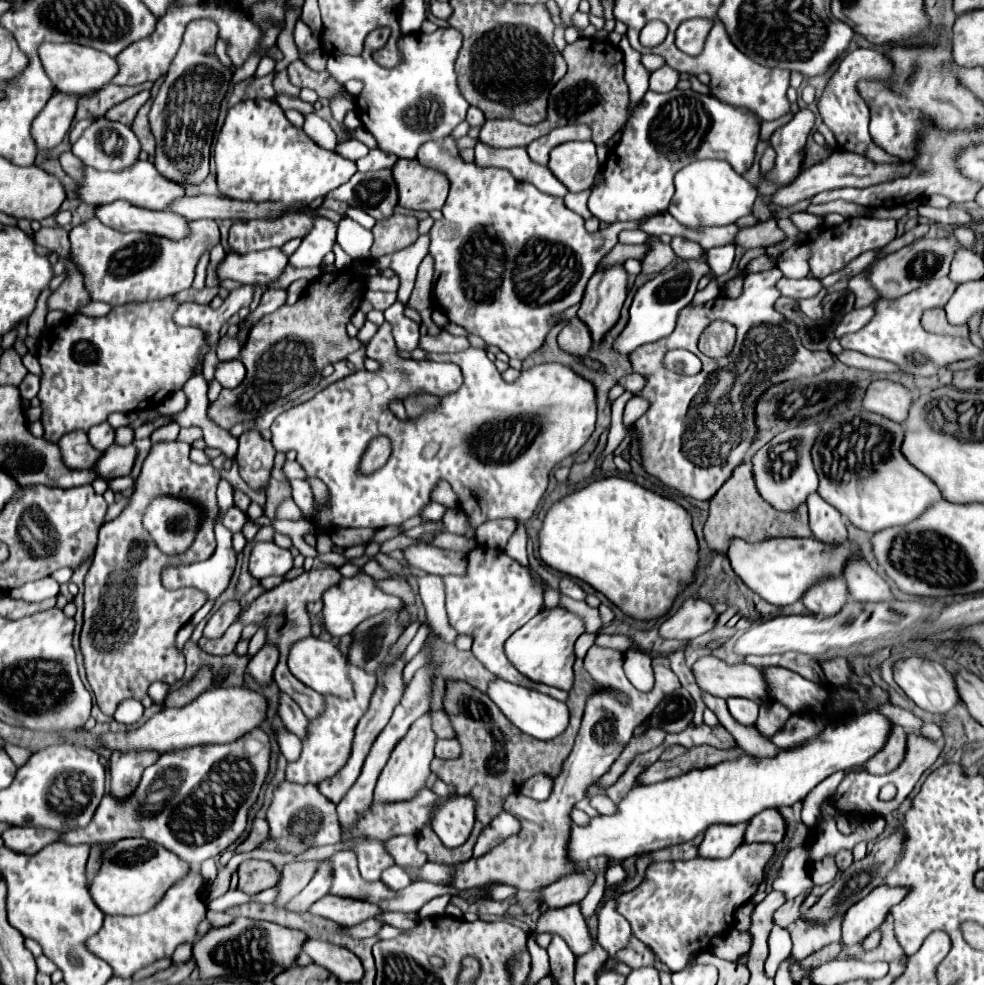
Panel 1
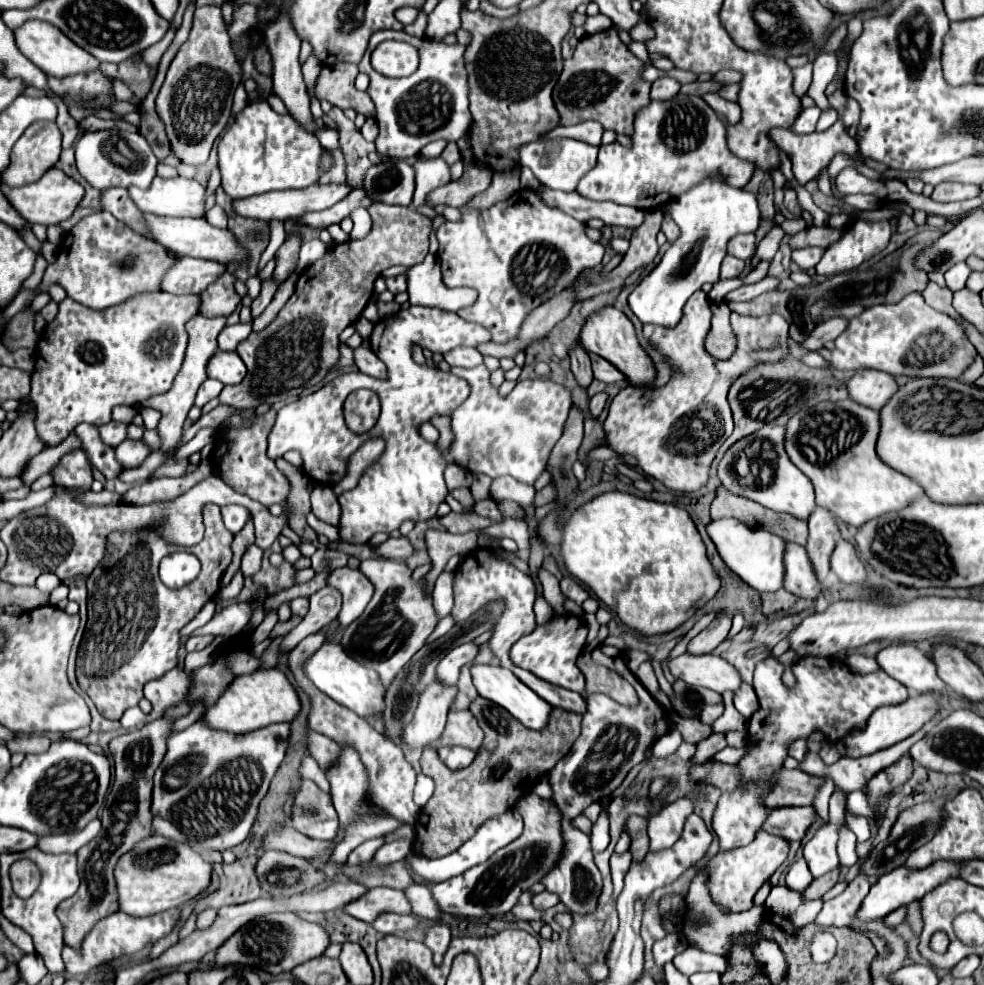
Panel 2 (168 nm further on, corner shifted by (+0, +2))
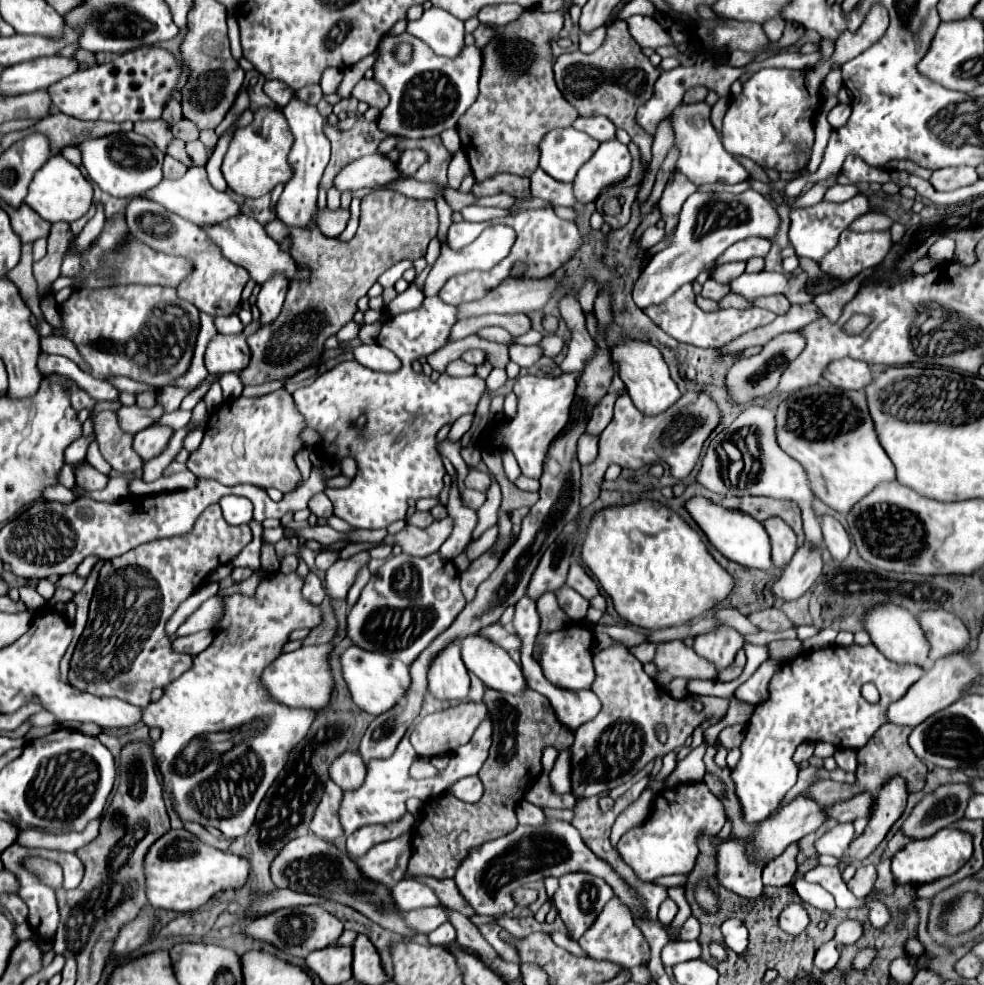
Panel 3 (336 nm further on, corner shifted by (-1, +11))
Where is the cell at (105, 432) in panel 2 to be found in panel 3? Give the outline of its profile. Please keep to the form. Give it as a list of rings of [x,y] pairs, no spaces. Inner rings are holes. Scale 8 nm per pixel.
[[[137,405],[133,407],[121,407],[117,411],[117,421],[121,425],[121,429],[125,429],[125,433],[139,433],[141,429],[153,425],[159,417],[163,415],[161,407],[153,407],[153,409],[139,409]]]

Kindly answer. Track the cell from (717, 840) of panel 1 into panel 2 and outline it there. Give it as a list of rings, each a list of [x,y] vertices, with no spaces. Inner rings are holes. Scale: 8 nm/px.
[[[800,658],[792,672],[796,684],[788,688],[782,682],[784,666],[774,660],[762,660],[754,670],[754,690],[760,700],[760,708],[748,722],[748,752],[740,758],[740,790],[722,792],[714,812],[712,828],[720,838],[722,850],[732,850],[752,842],[756,830],[762,828],[768,808],[764,798],[776,786],[776,772],[788,758],[788,748],[798,738],[808,740],[810,734],[822,732],[832,744],[840,742],[852,730],[866,726],[870,714],[886,704],[900,704],[908,698],[908,688],[898,680],[890,678],[882,668],[872,674],[854,674],[844,662],[834,658]]]

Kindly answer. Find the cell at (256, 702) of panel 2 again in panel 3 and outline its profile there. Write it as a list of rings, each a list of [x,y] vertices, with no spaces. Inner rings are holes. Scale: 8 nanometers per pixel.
[[[329,643],[301,647],[293,653],[279,655],[267,669],[261,673],[261,687],[271,695],[273,701],[279,701],[287,707],[301,707],[301,709],[321,709],[329,703],[329,695],[333,689],[333,677],[327,669],[327,653],[331,651]]]

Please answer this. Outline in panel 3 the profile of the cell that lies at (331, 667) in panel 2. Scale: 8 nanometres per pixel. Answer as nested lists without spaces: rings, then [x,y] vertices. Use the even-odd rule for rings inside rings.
[[[347,647],[339,655],[339,665],[347,689],[353,697],[353,703],[371,715],[381,715],[387,709],[391,709],[405,695],[409,687],[409,667],[383,653],[365,651],[361,647]]]

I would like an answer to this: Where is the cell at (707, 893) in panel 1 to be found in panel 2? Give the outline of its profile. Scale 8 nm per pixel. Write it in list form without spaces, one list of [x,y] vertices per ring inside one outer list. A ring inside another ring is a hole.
[[[758,830],[756,838],[746,846],[740,846],[728,852],[718,852],[706,866],[712,898],[716,898],[720,906],[732,912],[750,910],[754,906],[754,894],[776,872],[776,868],[786,860],[786,856],[788,856],[788,840],[782,836],[770,834],[766,830]]]

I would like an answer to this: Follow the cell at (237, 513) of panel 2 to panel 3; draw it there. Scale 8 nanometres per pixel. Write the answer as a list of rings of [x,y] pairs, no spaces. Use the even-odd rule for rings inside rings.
[[[225,495],[219,501],[219,505],[221,505],[223,517],[229,525],[243,525],[243,523],[249,523],[253,519],[253,505],[247,497]]]

